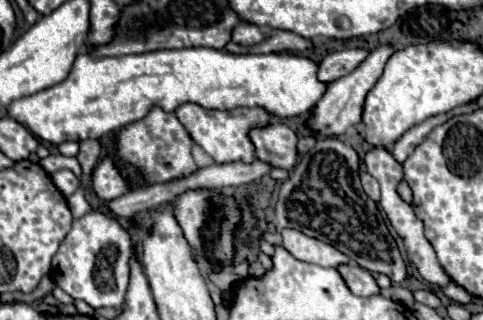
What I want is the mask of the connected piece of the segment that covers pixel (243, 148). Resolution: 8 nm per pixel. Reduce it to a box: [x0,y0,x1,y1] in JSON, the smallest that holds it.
[174,103,274,163]

